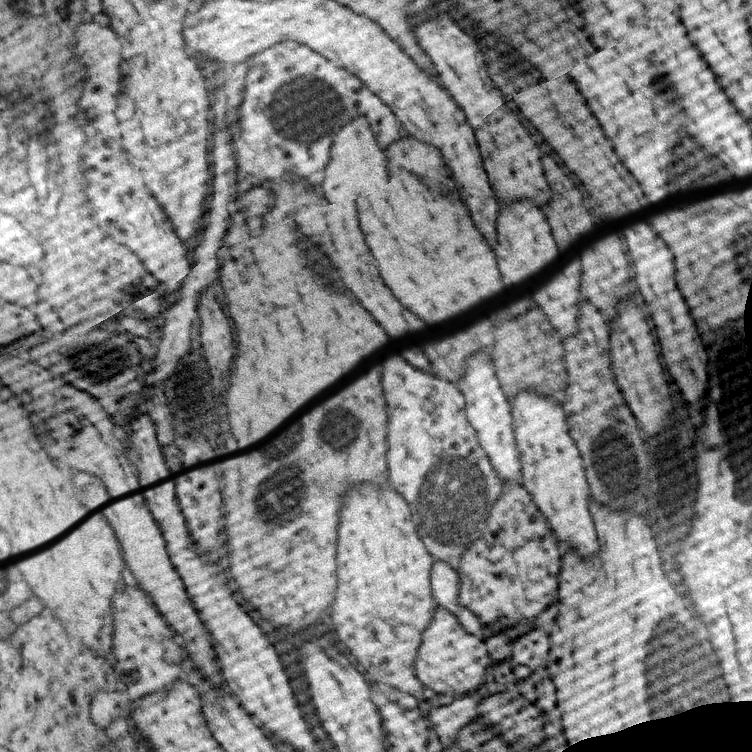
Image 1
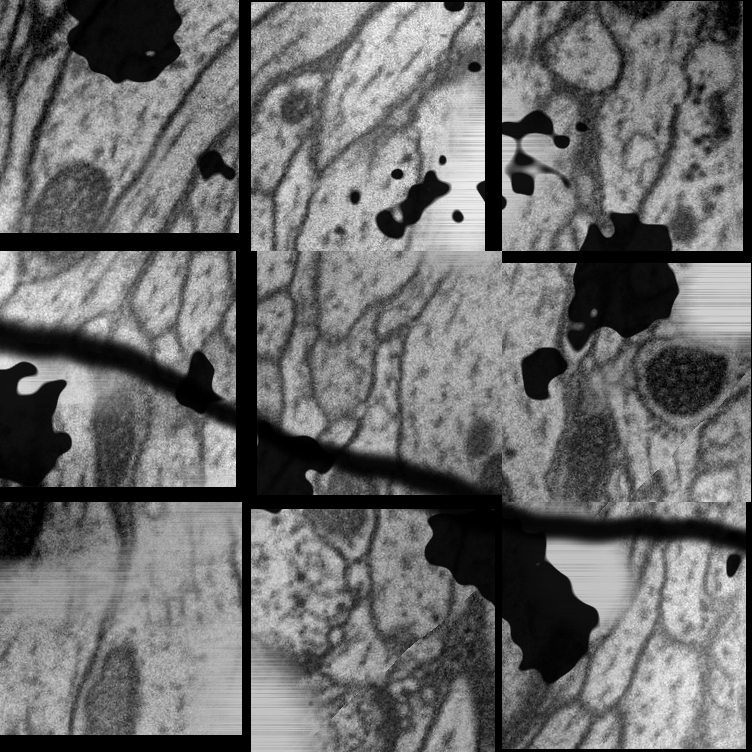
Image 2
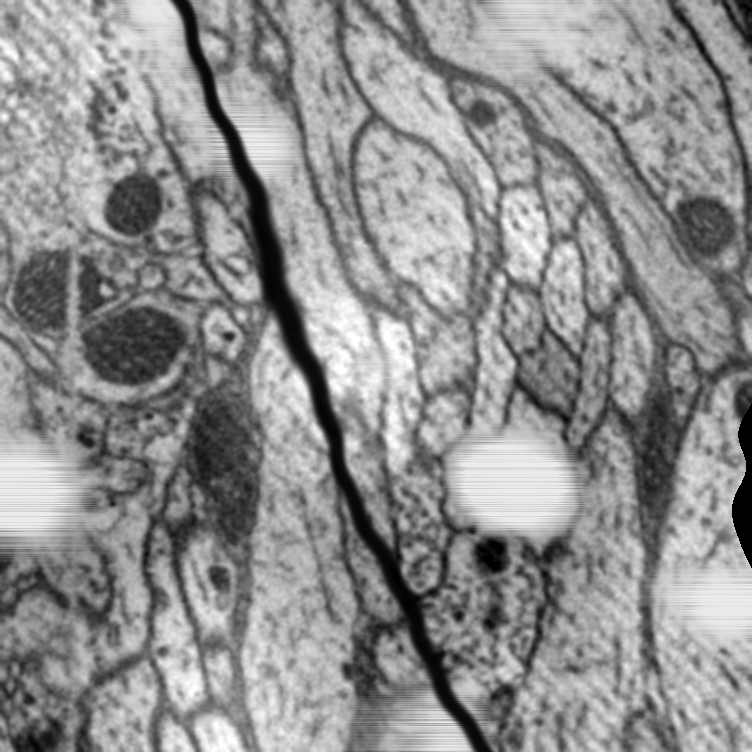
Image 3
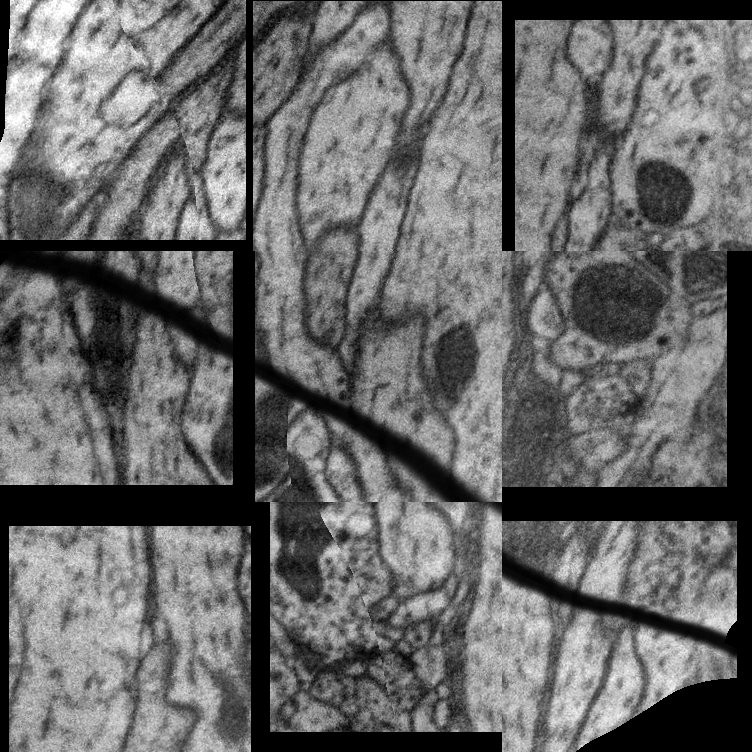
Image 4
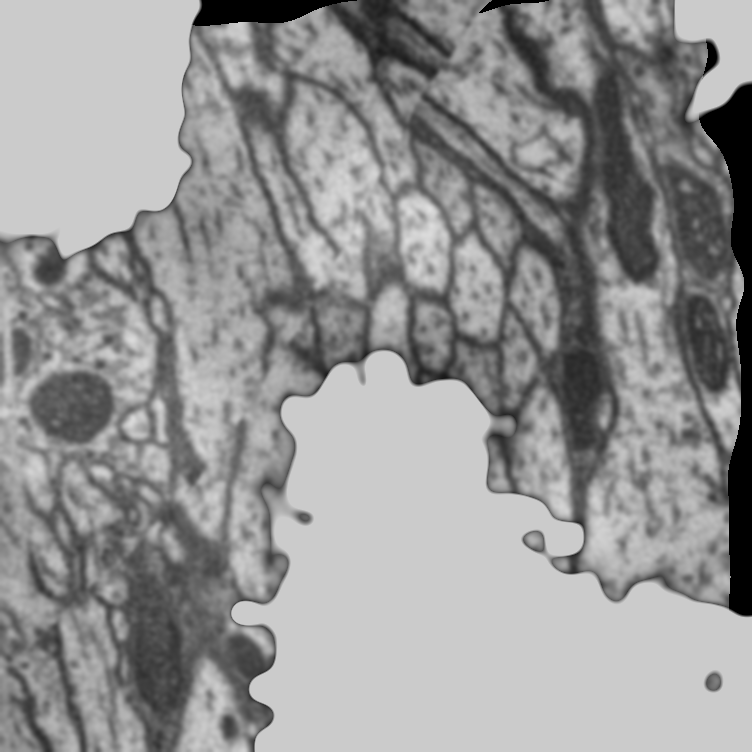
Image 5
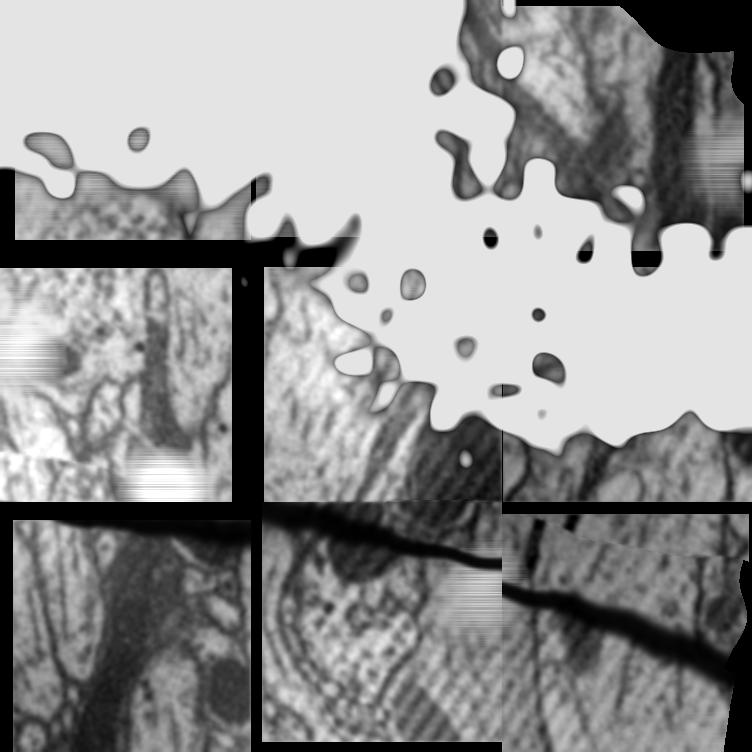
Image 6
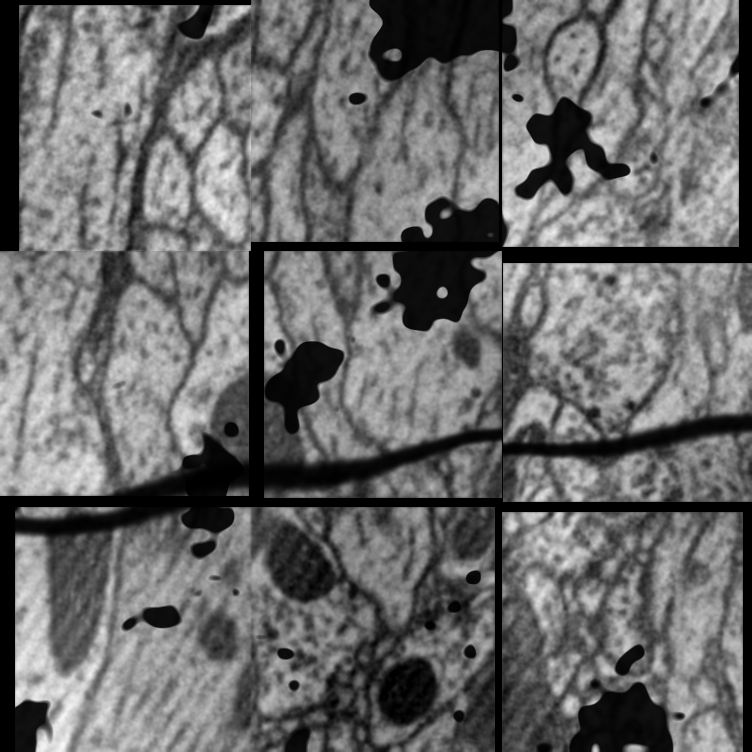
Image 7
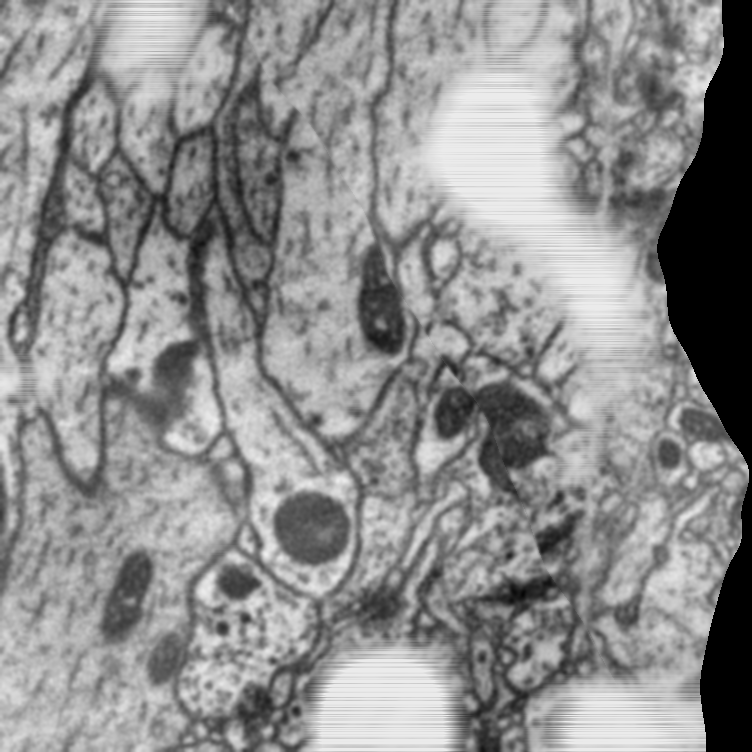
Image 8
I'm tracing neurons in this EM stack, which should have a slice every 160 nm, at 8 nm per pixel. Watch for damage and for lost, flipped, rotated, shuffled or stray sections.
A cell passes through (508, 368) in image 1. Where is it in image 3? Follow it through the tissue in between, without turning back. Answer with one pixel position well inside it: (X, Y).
(552, 372)

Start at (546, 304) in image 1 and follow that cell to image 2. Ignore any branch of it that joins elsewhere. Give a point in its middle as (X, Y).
(207, 292)

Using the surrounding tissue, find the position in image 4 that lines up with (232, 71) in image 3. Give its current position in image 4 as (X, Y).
(537, 46)

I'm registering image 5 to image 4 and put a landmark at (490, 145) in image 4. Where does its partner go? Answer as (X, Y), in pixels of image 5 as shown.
(214, 225)

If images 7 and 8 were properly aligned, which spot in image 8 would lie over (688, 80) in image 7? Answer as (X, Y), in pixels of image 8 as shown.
(624, 53)

